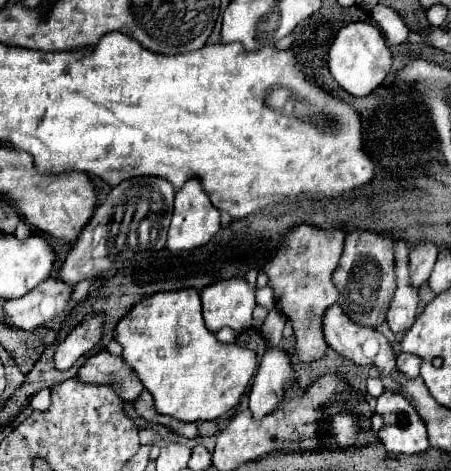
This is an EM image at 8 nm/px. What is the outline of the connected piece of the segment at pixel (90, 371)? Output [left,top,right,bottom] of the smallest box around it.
[77,351,143,401]

